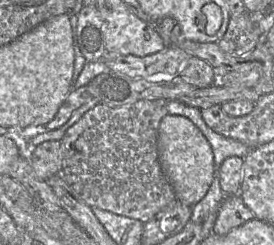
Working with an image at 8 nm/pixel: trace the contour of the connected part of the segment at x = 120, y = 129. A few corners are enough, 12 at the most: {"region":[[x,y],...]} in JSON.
{"region":[[164,99],[97,104],[57,175],[88,206],[148,222],[175,200]]}

